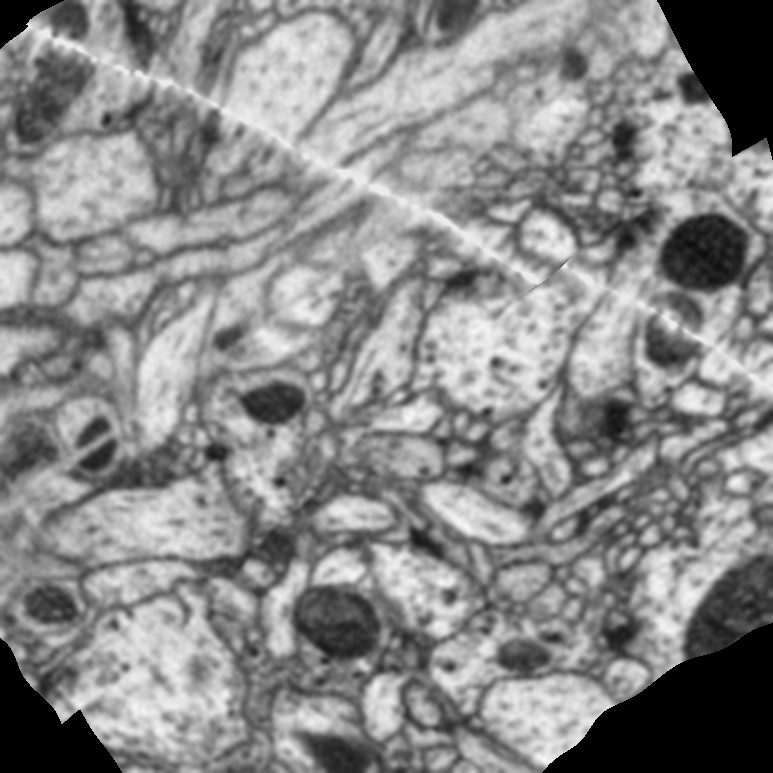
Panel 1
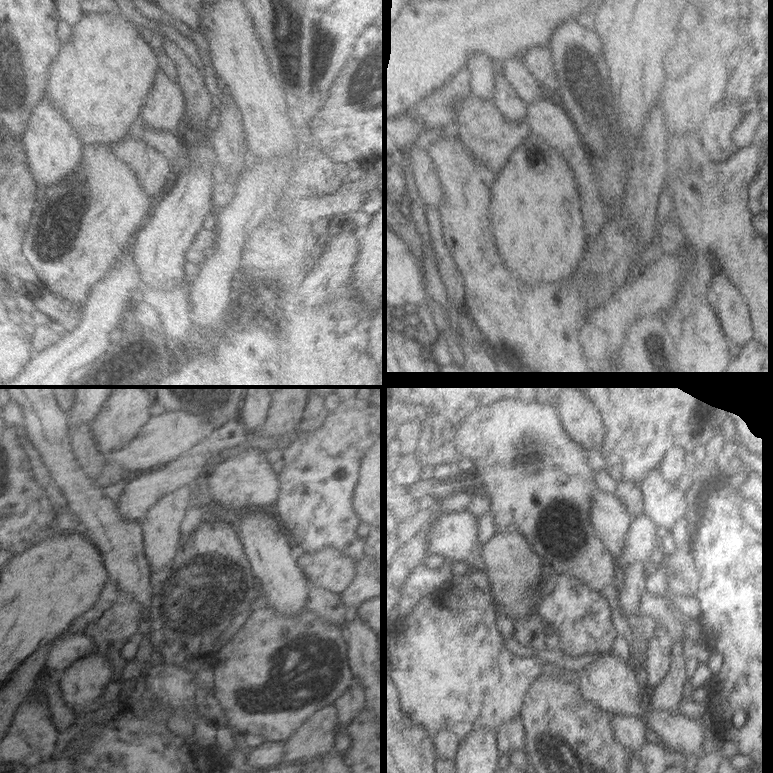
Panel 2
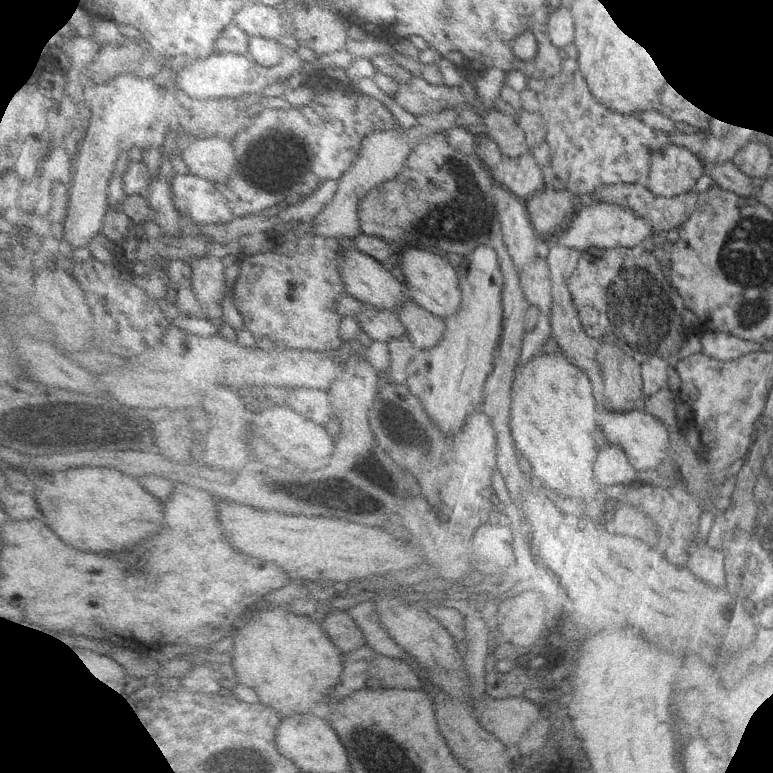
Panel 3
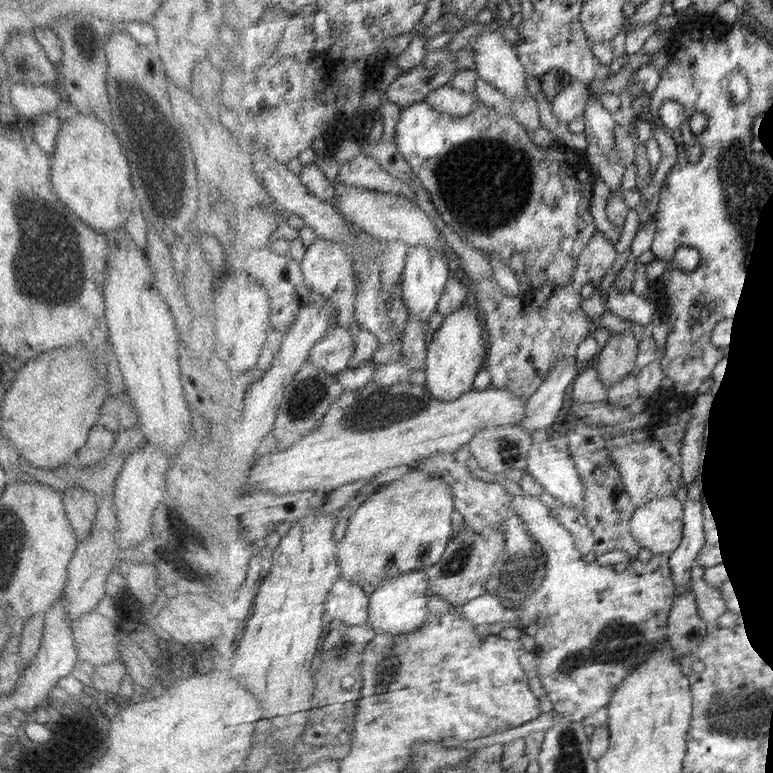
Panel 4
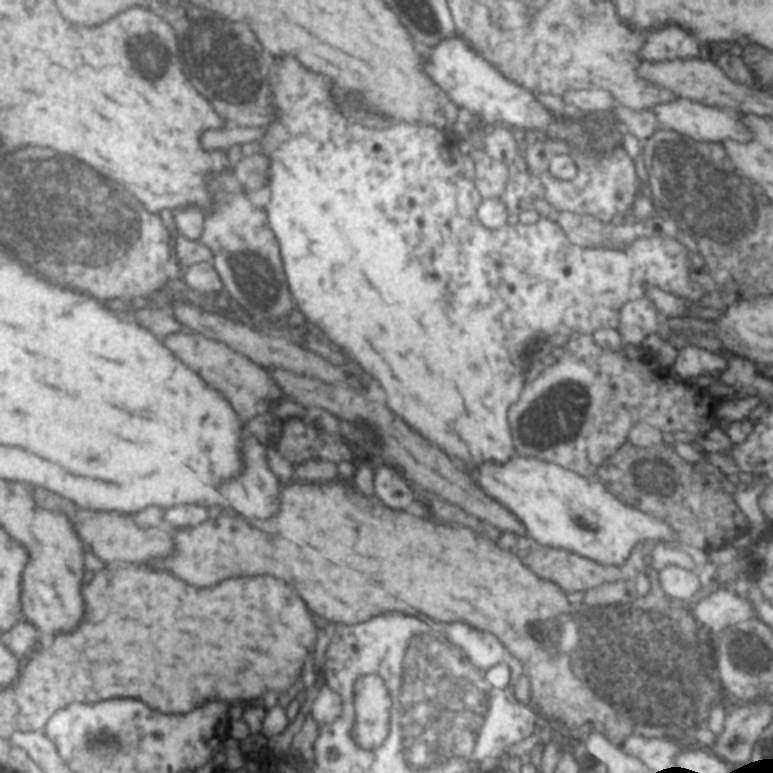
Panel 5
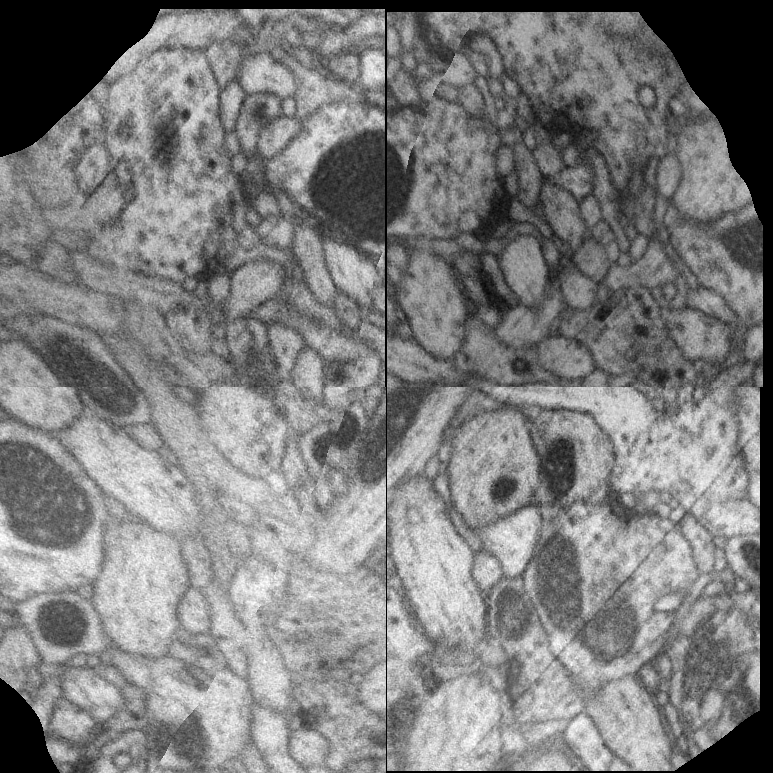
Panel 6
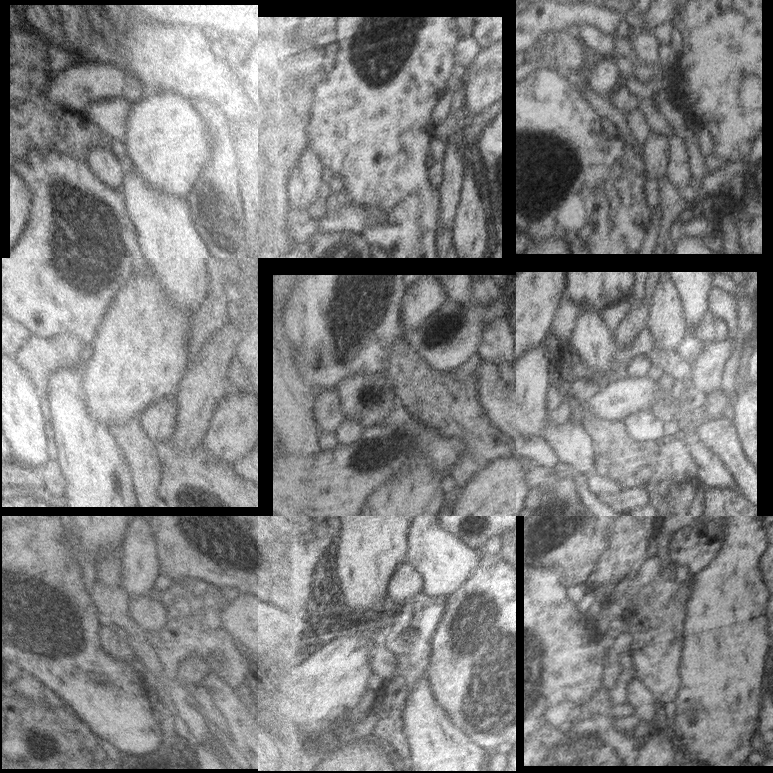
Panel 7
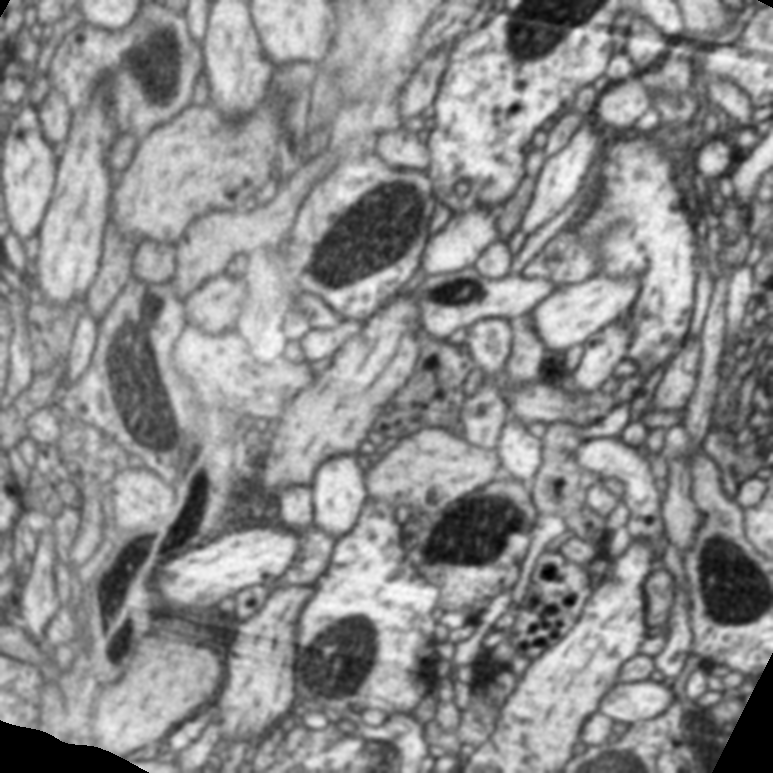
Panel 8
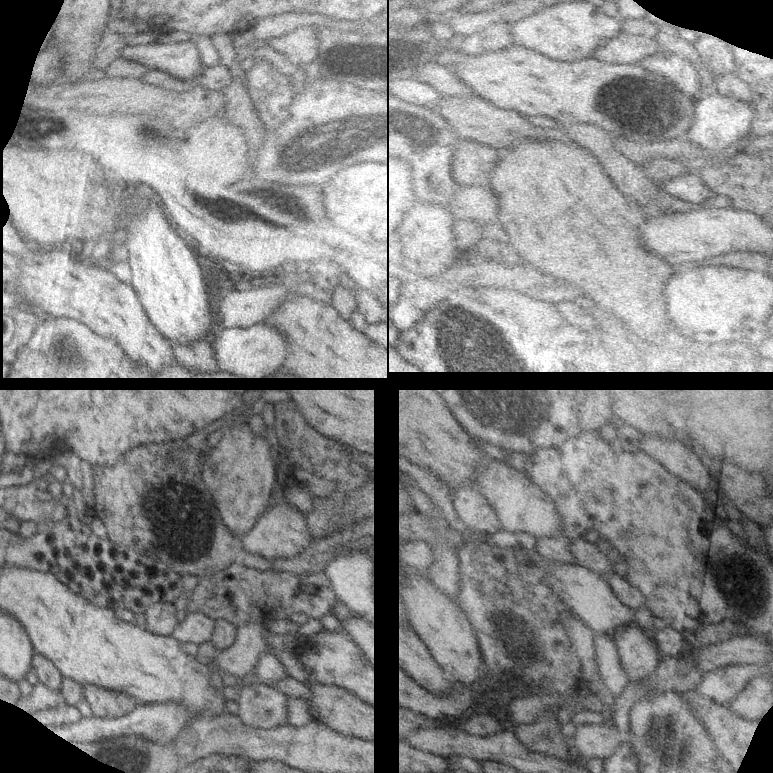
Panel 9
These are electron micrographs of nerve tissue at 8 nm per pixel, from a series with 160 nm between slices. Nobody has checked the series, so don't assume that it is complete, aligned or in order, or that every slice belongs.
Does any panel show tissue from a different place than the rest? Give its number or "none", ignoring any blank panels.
5

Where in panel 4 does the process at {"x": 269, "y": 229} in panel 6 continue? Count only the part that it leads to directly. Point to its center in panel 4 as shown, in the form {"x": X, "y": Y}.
{"x": 363, "y": 171}

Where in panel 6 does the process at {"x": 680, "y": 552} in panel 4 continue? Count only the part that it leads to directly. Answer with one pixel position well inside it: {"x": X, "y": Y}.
{"x": 704, "y": 298}

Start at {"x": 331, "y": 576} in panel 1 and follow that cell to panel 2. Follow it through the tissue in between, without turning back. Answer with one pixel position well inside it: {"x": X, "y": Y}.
{"x": 162, "y": 533}

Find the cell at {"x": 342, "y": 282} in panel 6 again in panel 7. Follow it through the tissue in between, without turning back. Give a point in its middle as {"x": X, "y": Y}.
{"x": 471, "y": 227}

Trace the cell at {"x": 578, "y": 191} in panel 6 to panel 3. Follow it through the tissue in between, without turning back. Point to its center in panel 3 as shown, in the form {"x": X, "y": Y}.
{"x": 417, "y": 96}

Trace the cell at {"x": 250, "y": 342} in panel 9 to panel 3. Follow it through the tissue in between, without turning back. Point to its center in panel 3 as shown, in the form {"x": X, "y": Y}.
{"x": 645, "y": 438}

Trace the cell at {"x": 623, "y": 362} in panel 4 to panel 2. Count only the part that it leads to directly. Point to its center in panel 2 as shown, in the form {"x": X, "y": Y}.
{"x": 289, "y": 406}

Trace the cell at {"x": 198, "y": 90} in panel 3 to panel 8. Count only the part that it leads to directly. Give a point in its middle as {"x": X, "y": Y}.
{"x": 647, "y": 43}

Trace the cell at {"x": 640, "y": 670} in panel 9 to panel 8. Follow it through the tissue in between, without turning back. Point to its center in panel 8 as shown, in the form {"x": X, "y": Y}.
{"x": 622, "y": 106}

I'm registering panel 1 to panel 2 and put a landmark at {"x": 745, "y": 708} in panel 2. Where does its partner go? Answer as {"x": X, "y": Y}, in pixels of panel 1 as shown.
{"x": 653, "y": 583}

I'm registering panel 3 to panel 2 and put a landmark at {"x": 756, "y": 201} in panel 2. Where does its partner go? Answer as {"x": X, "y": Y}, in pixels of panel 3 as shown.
{"x": 204, "y": 329}

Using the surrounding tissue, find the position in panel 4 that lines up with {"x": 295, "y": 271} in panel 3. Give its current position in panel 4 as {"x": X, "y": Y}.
{"x": 388, "y": 251}

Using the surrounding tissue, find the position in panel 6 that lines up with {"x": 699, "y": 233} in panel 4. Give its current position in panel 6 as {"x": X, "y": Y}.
{"x": 564, "y": 87}

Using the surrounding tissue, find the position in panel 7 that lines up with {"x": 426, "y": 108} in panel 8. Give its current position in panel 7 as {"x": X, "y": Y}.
{"x": 322, "y": 167}

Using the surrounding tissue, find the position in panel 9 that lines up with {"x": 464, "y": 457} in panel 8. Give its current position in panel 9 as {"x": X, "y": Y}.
{"x": 249, "y": 484}

